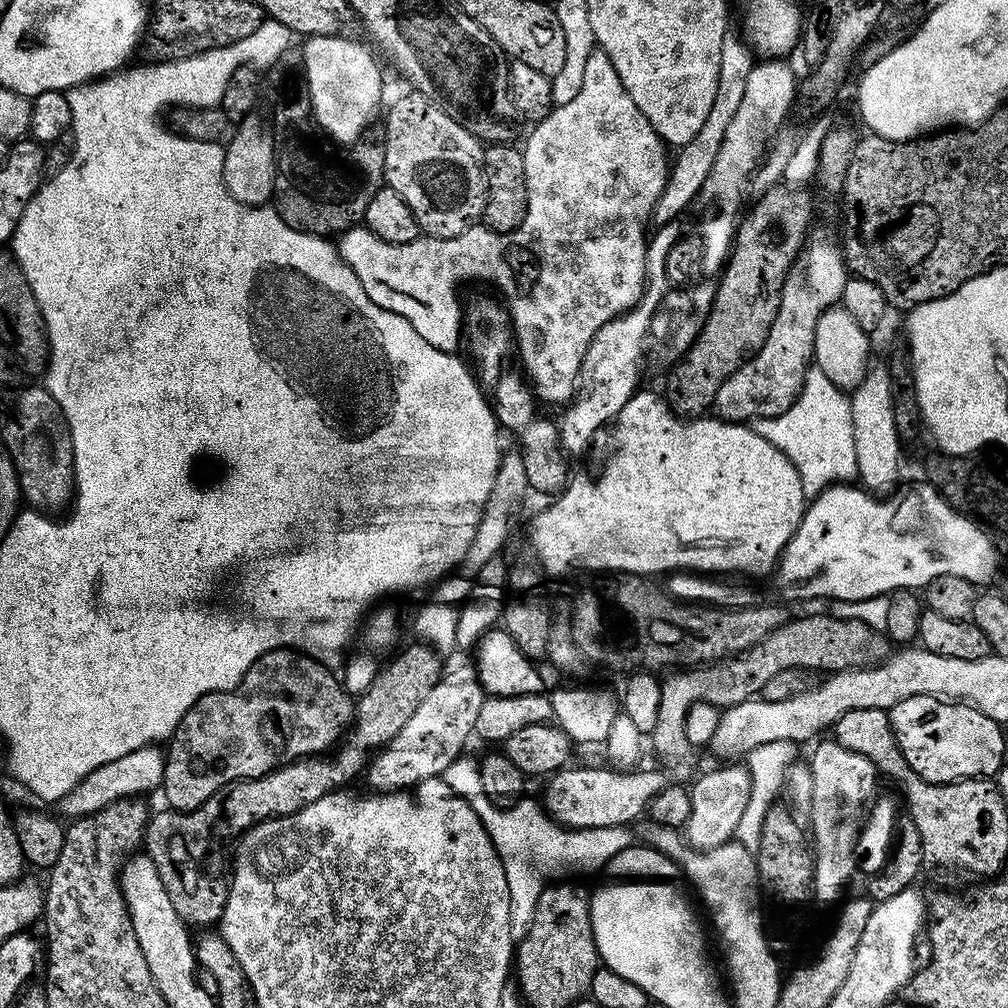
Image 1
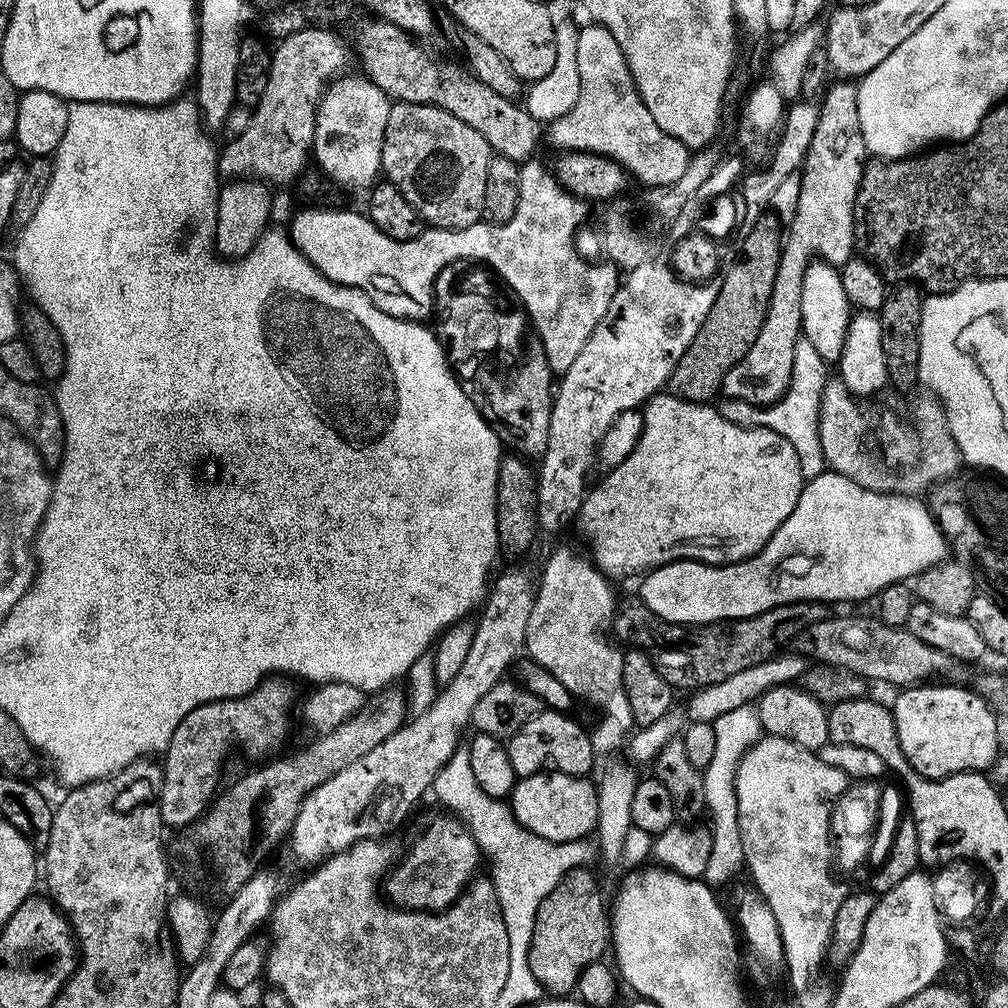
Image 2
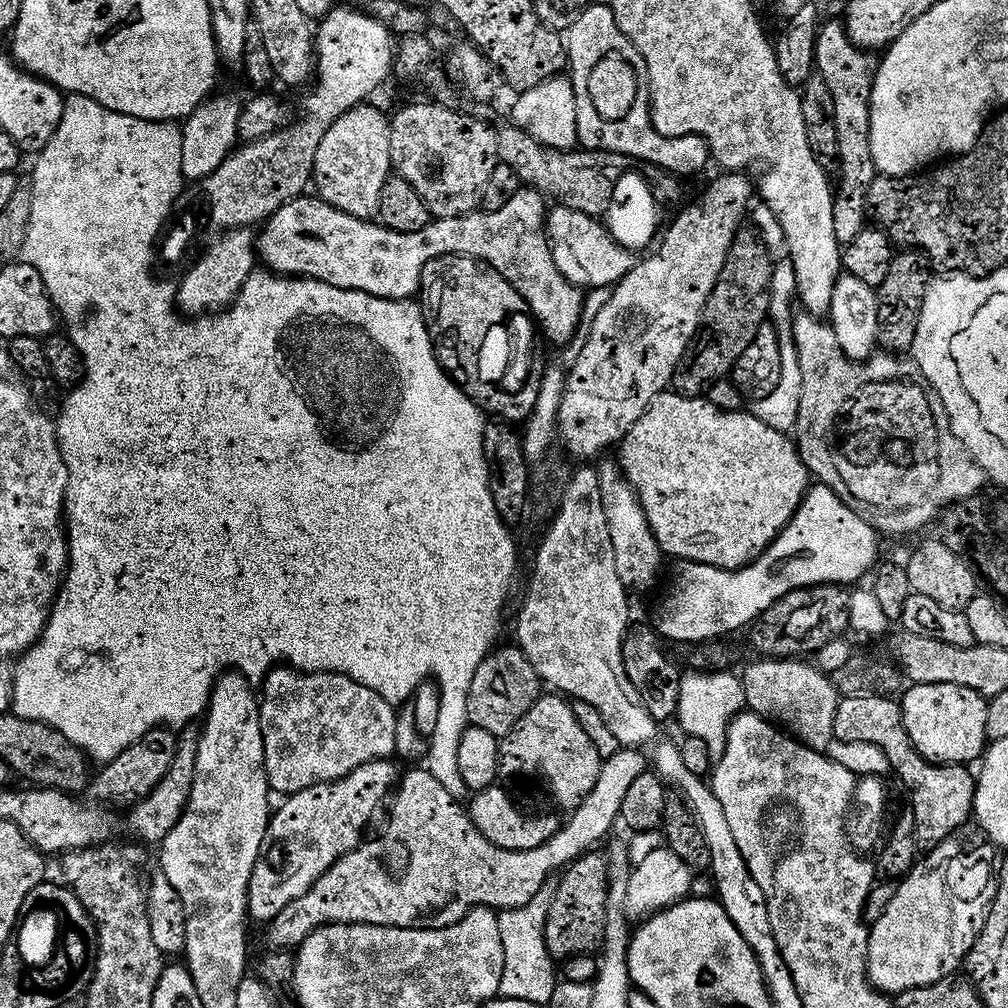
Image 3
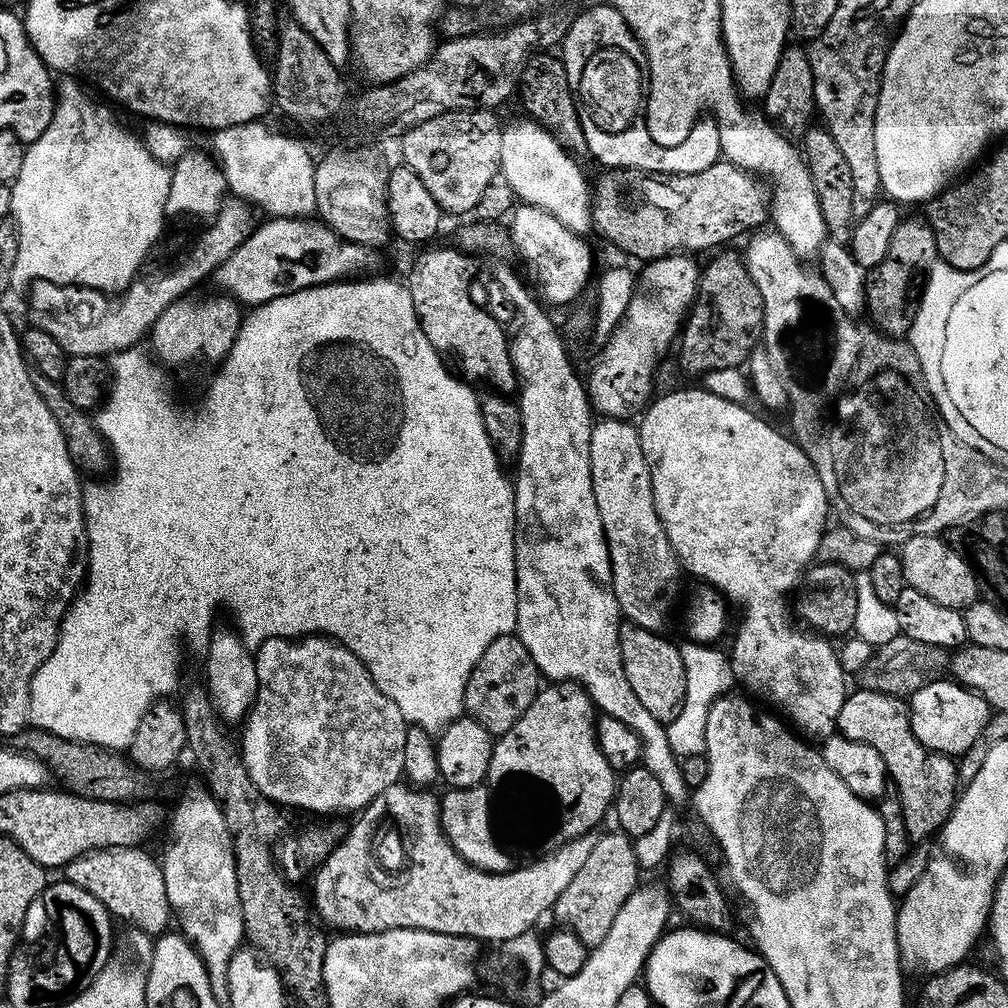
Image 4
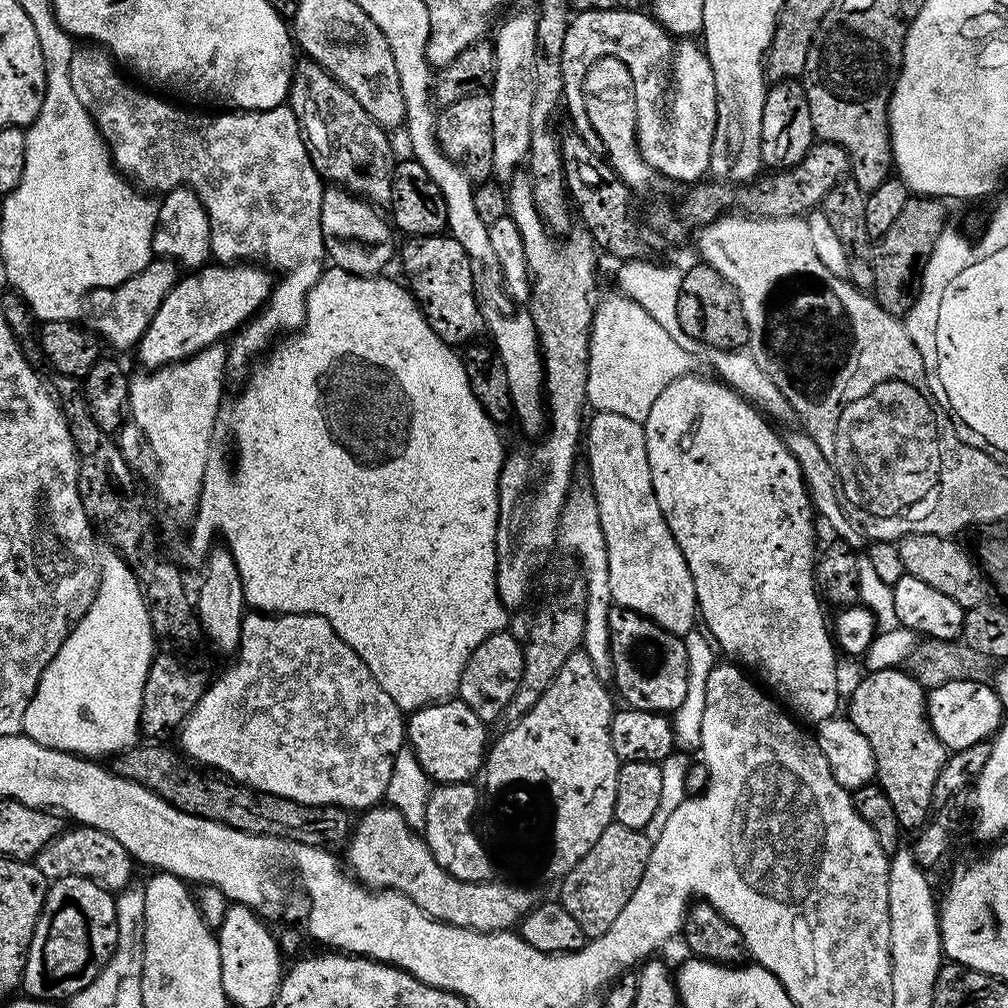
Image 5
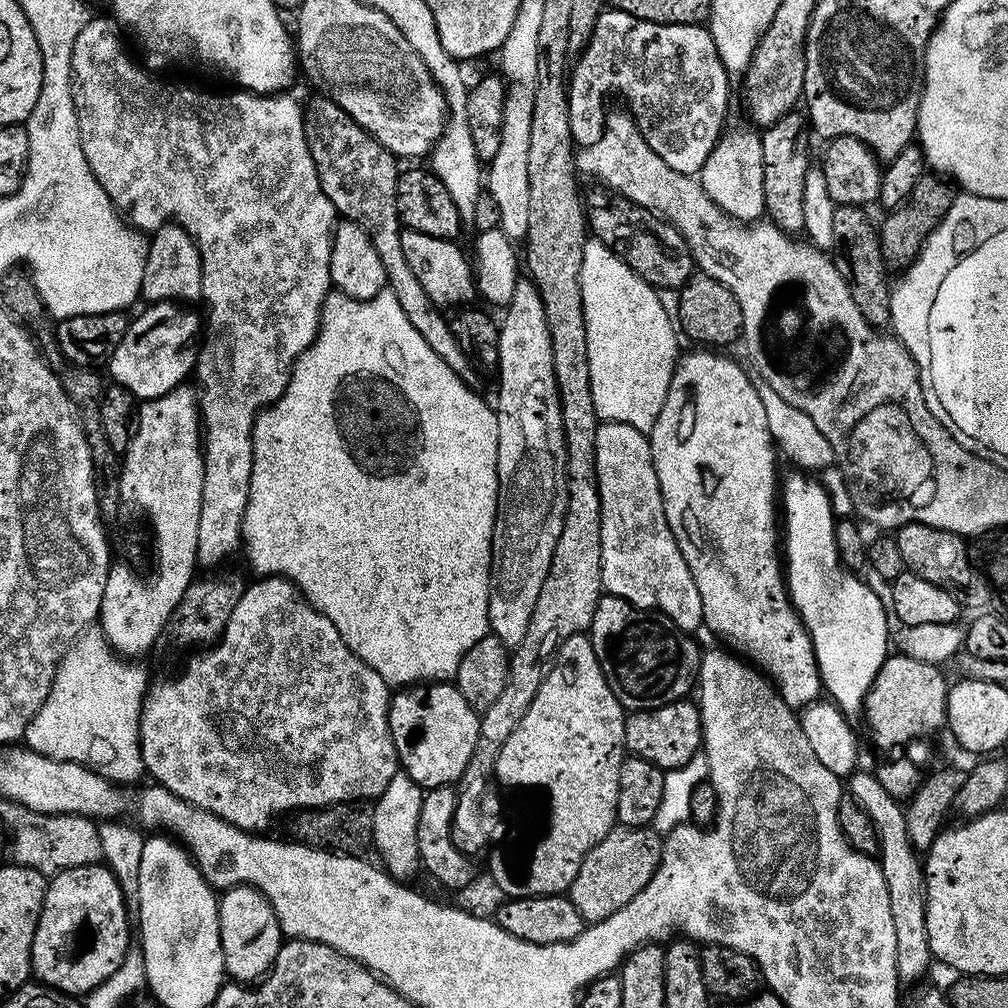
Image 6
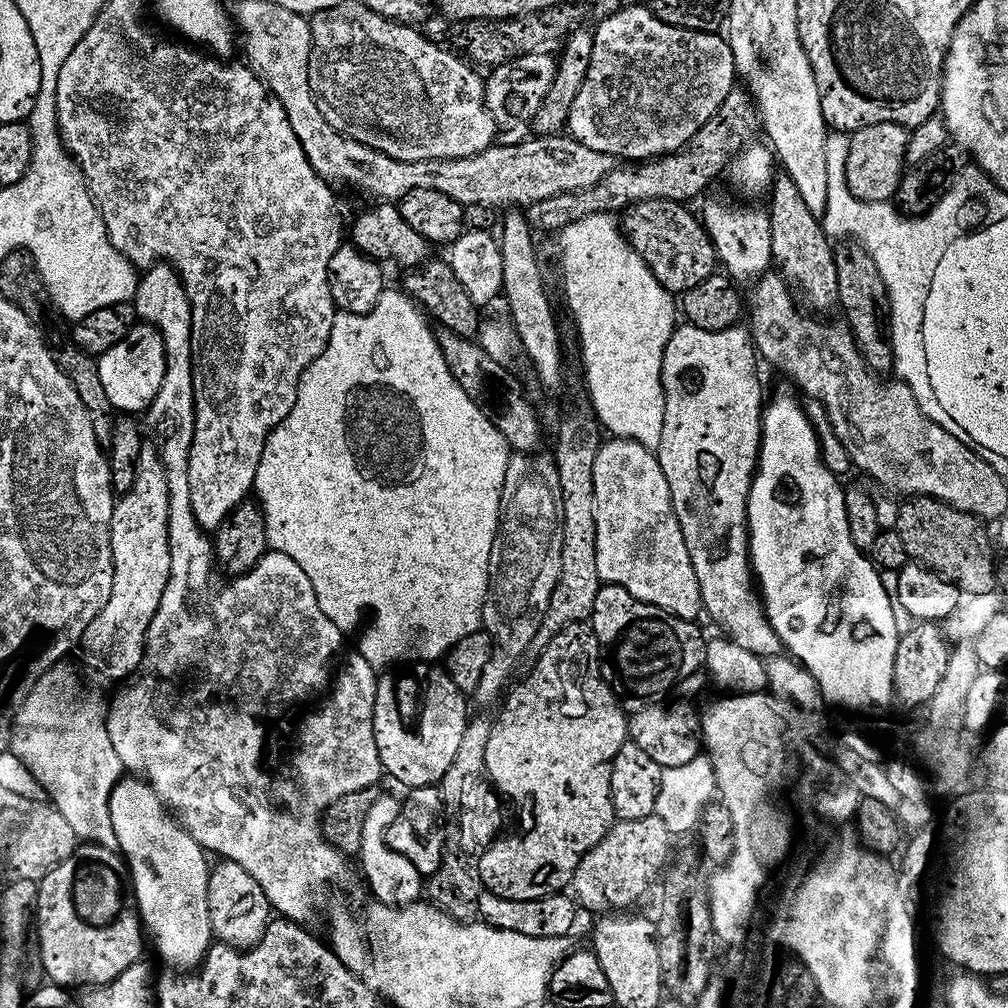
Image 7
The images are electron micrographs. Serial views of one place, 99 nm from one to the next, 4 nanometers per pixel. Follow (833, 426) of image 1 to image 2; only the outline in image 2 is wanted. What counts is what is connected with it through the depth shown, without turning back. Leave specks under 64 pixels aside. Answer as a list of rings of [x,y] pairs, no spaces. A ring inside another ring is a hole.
[[[802,338],[796,344],[790,386],[782,399],[761,406],[721,395],[715,401],[714,407],[719,416],[726,418],[726,422],[743,424],[750,428],[768,428],[774,434],[786,438],[786,442],[794,446],[794,454],[798,454],[798,462],[802,466],[805,481],[812,480],[826,471],[826,461],[820,441],[820,394],[826,383],[824,368],[826,362],[818,354],[818,350],[814,350],[814,346],[810,346],[810,342]]]

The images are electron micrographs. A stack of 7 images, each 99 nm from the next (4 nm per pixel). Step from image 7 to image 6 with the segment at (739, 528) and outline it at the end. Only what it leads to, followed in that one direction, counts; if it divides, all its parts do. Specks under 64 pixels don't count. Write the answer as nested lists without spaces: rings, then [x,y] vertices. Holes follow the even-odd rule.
[[[696,350],[689,356],[679,357],[676,373],[672,375],[670,390],[666,394],[666,402],[658,414],[658,422],[654,422],[650,433],[652,445],[652,461],[658,474],[658,486],[662,490],[662,502],[666,510],[666,522],[670,522],[670,530],[678,542],[678,550],[682,550],[682,558],[686,558],[686,566],[690,566],[690,574],[694,578],[694,586],[698,586],[698,595],[702,598],[703,627],[709,628],[716,636],[728,640],[727,647],[737,653],[748,652],[747,659],[754,662],[755,667],[768,677],[778,689],[779,694],[793,710],[803,710],[809,704],[815,704],[822,696],[822,681],[814,646],[806,626],[800,621],[800,613],[788,596],[786,568],[782,563],[782,532],[778,527],[778,476],[776,480],[776,456],[778,449],[773,443],[770,429],[766,422],[765,407],[758,396],[753,377],[744,373],[740,364],[735,364],[728,356],[719,356],[716,350]]]

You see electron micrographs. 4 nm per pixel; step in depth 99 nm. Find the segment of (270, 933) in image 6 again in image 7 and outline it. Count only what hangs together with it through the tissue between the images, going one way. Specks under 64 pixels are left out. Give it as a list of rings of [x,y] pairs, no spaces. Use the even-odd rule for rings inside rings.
[[[224,860],[211,869],[210,916],[212,930],[217,941],[229,944],[232,948],[249,950],[256,947],[268,933],[268,925],[273,923],[274,909],[266,898],[262,886],[238,862]]]

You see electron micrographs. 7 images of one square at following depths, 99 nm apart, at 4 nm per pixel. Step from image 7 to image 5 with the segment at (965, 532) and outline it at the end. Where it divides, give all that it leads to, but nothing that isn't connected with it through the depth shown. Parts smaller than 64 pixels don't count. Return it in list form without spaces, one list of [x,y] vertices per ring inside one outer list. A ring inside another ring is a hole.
[[[910,534],[899,541],[905,573],[934,586],[941,594],[954,598],[965,610],[985,603],[990,596],[990,585],[980,567],[967,551],[956,545],[955,539],[934,534]]]

